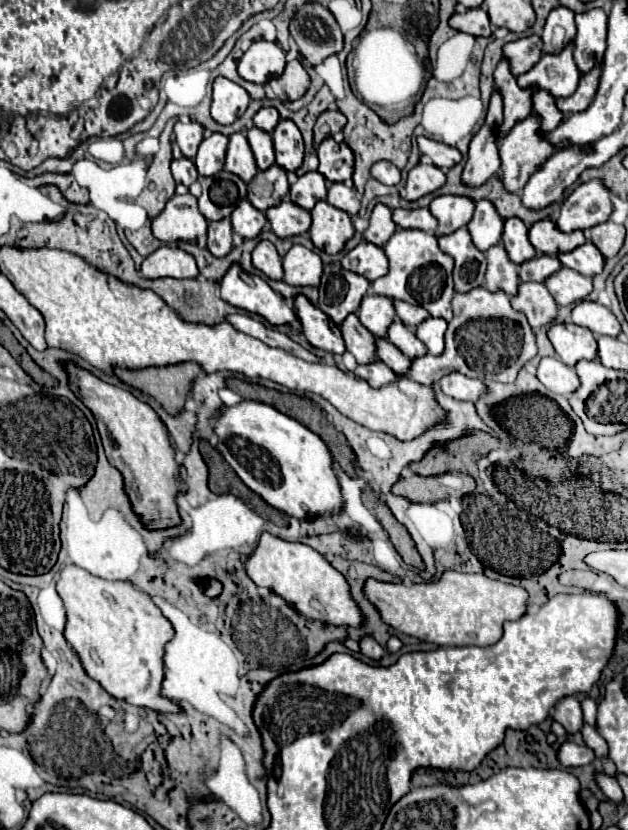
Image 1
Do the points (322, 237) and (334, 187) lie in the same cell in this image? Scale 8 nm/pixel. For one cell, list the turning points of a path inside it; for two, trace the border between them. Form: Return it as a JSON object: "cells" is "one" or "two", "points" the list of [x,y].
{"cells":"two","points":[[326,200],[329,204],[347,212],[352,218]]}

